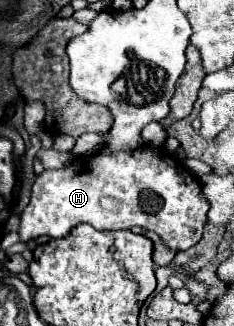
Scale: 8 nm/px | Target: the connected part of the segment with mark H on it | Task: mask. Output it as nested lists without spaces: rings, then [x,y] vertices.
[[[150,145],[138,149],[120,149],[120,151],[110,151],[106,147],[104,151],[84,155],[72,161],[72,165],[66,165],[62,169],[44,169],[36,177],[30,203],[20,215],[18,235],[20,241],[26,243],[40,235],[62,239],[78,223],[90,223],[96,229],[132,229],[140,225],[148,231],[158,233],[168,247],[176,251],[184,251],[200,241],[202,229],[206,225],[206,213],[208,213],[208,201],[202,195],[198,179],[190,171],[180,169],[178,161],[172,159],[166,151],[162,149],[158,151]]]

